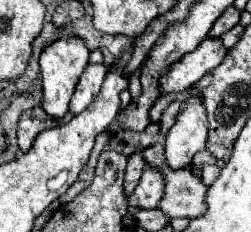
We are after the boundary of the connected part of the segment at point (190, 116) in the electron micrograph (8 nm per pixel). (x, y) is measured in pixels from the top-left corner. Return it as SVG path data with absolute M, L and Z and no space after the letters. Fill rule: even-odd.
M193 86L187 90L187 98L183 102L183 108L179 110L179 114L175 116L175 124L171 126L167 138L165 138L165 158L167 164L177 170L177 168L187 168L193 160L193 156L199 150L205 150L205 142L207 142L207 112L205 106L201 102L201 92Z

